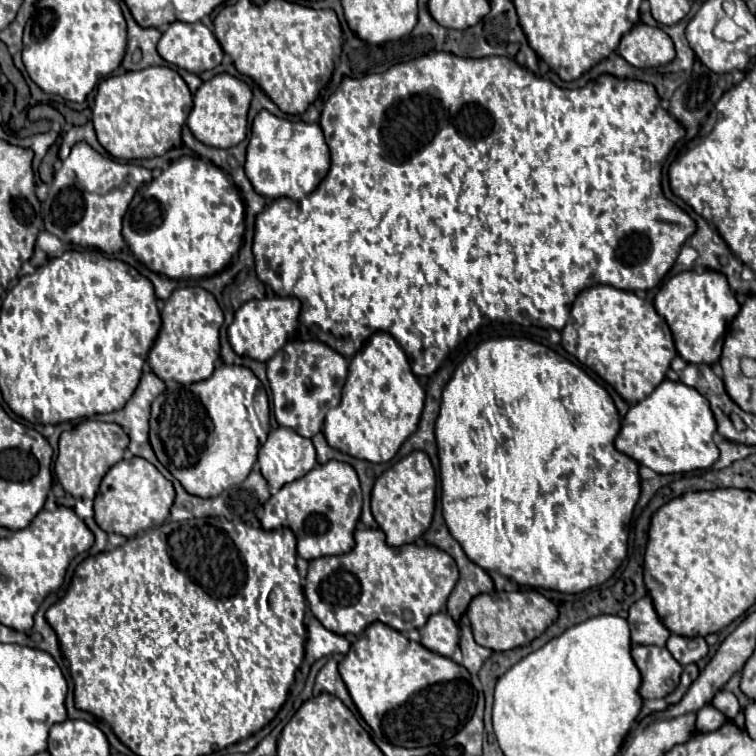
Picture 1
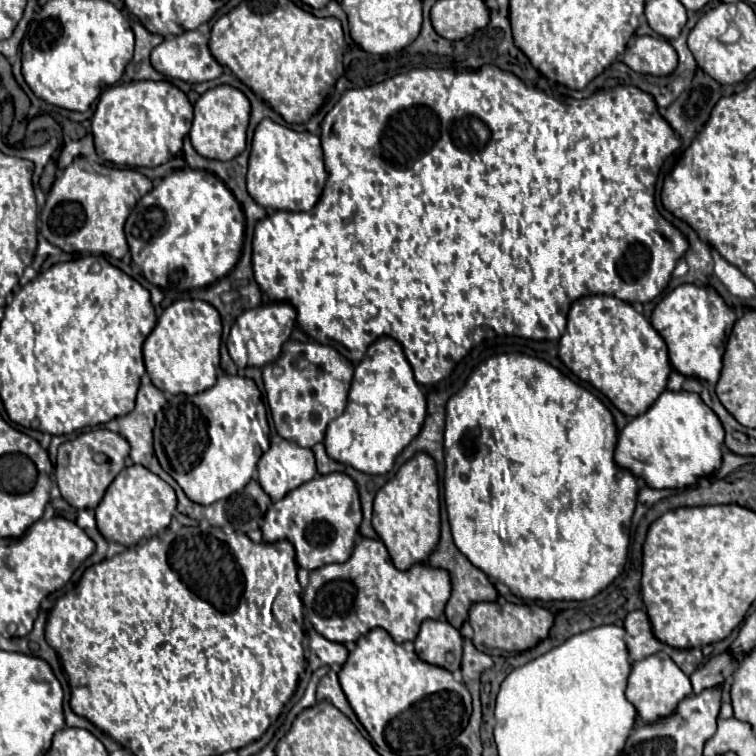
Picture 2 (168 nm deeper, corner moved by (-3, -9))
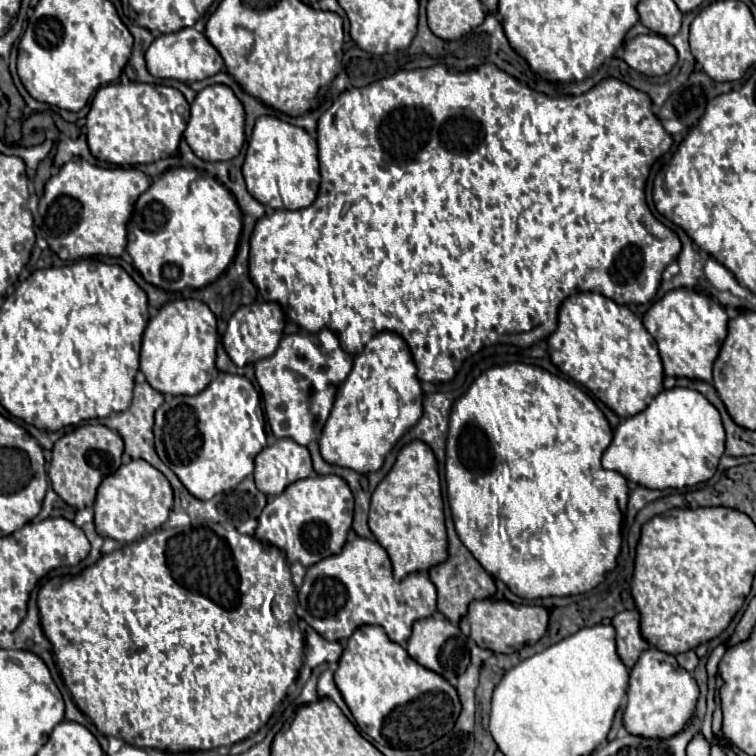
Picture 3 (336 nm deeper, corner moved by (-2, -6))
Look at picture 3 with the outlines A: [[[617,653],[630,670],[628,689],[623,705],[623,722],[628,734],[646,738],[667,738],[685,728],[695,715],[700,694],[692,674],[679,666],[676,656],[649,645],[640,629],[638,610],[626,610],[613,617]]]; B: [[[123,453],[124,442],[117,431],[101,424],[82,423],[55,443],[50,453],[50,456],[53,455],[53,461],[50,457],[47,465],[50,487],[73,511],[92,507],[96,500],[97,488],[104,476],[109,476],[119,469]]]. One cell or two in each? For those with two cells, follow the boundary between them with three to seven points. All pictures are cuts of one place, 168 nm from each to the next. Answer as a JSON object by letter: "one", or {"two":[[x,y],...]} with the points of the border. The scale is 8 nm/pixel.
{"A":{"two":[[652,646],[649,646],[638,657],[630,670]]},"B":"one"}

